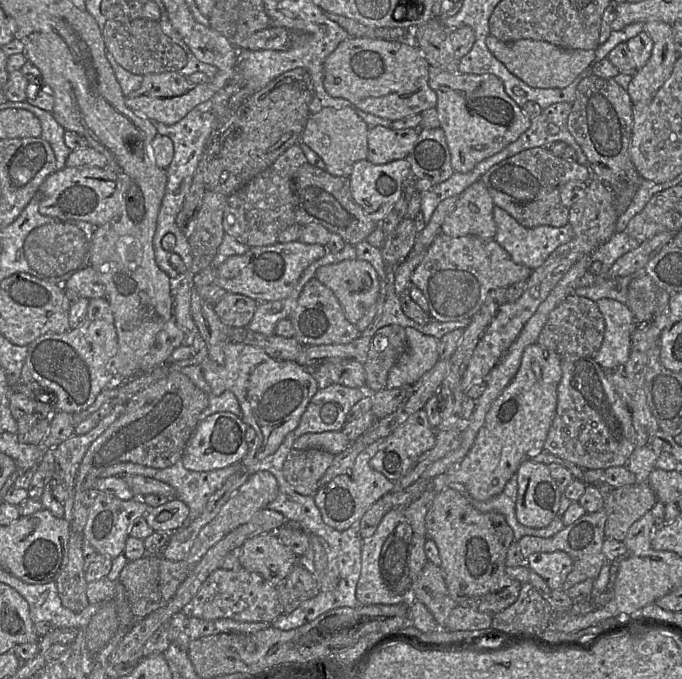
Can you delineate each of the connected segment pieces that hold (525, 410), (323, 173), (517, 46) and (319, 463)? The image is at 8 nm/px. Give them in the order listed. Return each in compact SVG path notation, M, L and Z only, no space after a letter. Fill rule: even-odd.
M538 343L527 346L517 374L492 403L467 455L455 468L434 477L427 490L440 492L451 483L461 483L478 501L499 495L520 464L544 449L556 415L557 387L561 378L560 355Z
M307 162L295 173L293 190L295 194L295 222L301 226L322 225L330 233L341 236L346 244L354 246L367 240L379 225L353 199L348 177L334 176L325 169Z
M489 35L489 51L516 77L533 88L565 88L594 64L596 50L564 49L545 41L521 39L503 42Z
M292 448L283 464L283 474L292 489L300 495L314 496L319 481L331 466L335 455L318 448Z

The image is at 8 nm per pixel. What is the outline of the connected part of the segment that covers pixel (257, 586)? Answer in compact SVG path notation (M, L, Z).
M244 568L233 571L216 569L203 582L192 598L188 613L203 620L232 619L239 622L270 623L281 615L281 606L276 586L271 585L259 574Z

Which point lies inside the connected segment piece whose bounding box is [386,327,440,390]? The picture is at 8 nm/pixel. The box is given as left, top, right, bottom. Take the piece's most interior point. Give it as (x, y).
(421, 355)

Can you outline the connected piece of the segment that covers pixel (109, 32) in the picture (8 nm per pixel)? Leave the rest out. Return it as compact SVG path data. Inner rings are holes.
M137 18L131 21L106 21L102 30L106 52L110 52L116 62L125 70L136 75L151 73L179 72L187 62L184 49L167 36L159 21Z

